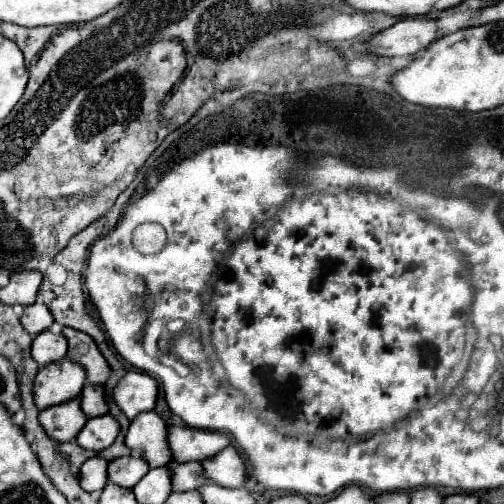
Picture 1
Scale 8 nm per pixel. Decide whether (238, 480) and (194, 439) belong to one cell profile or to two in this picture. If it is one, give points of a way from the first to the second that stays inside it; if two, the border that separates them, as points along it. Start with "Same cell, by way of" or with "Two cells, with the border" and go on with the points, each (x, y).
Two cells, with the border (202, 463), (209, 457), (215, 456), (218, 452), (220, 452), (220, 450), (226, 448), (226, 446), (231, 445)

